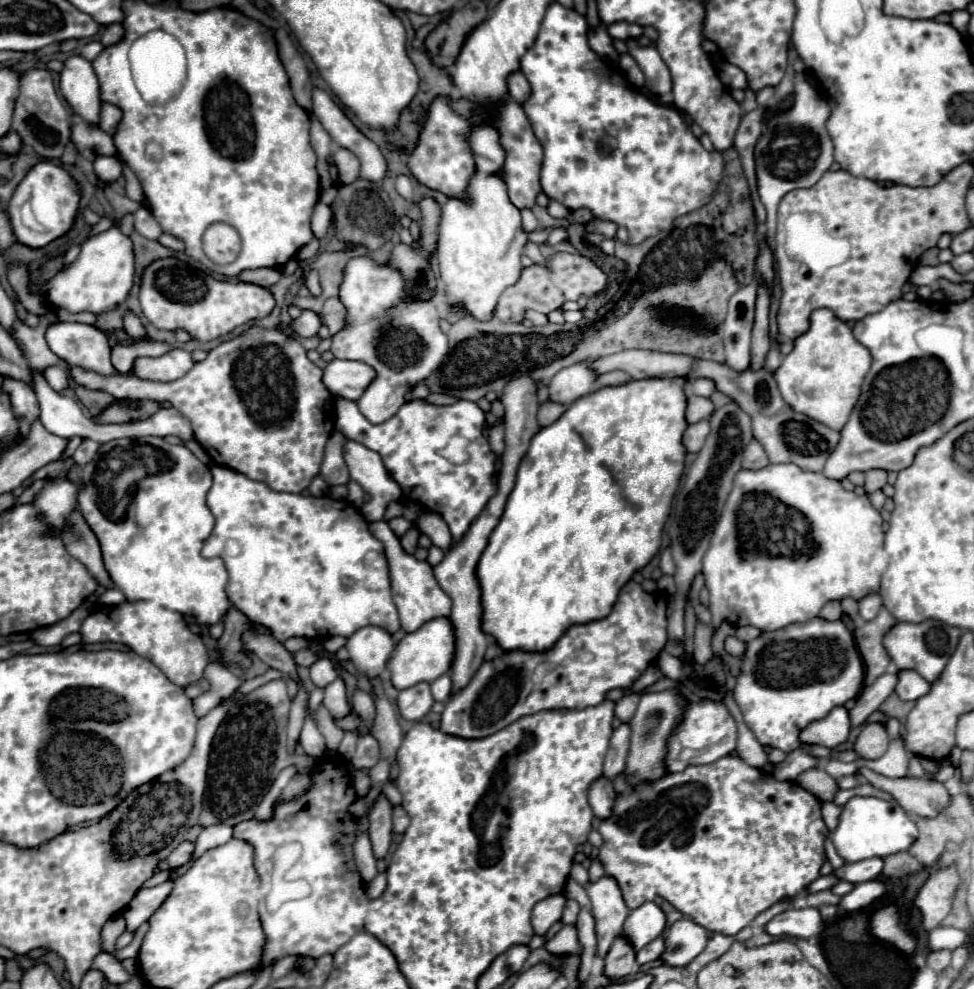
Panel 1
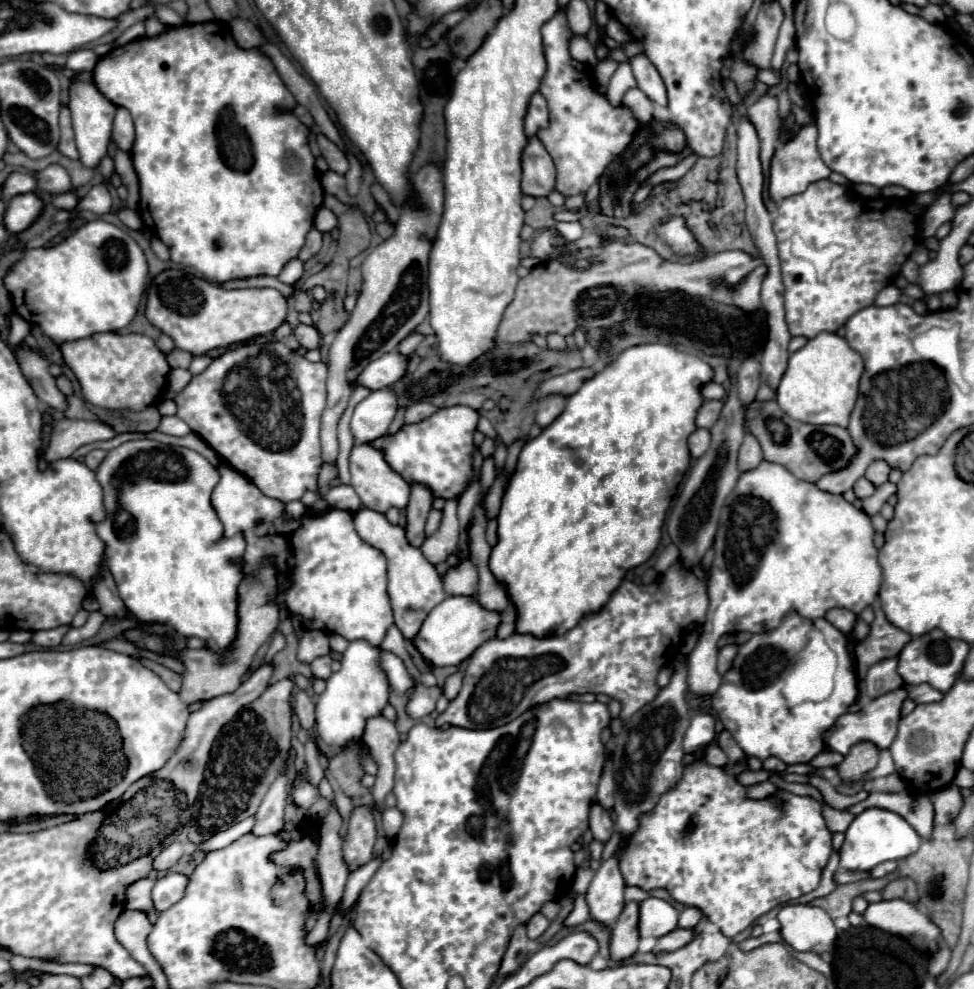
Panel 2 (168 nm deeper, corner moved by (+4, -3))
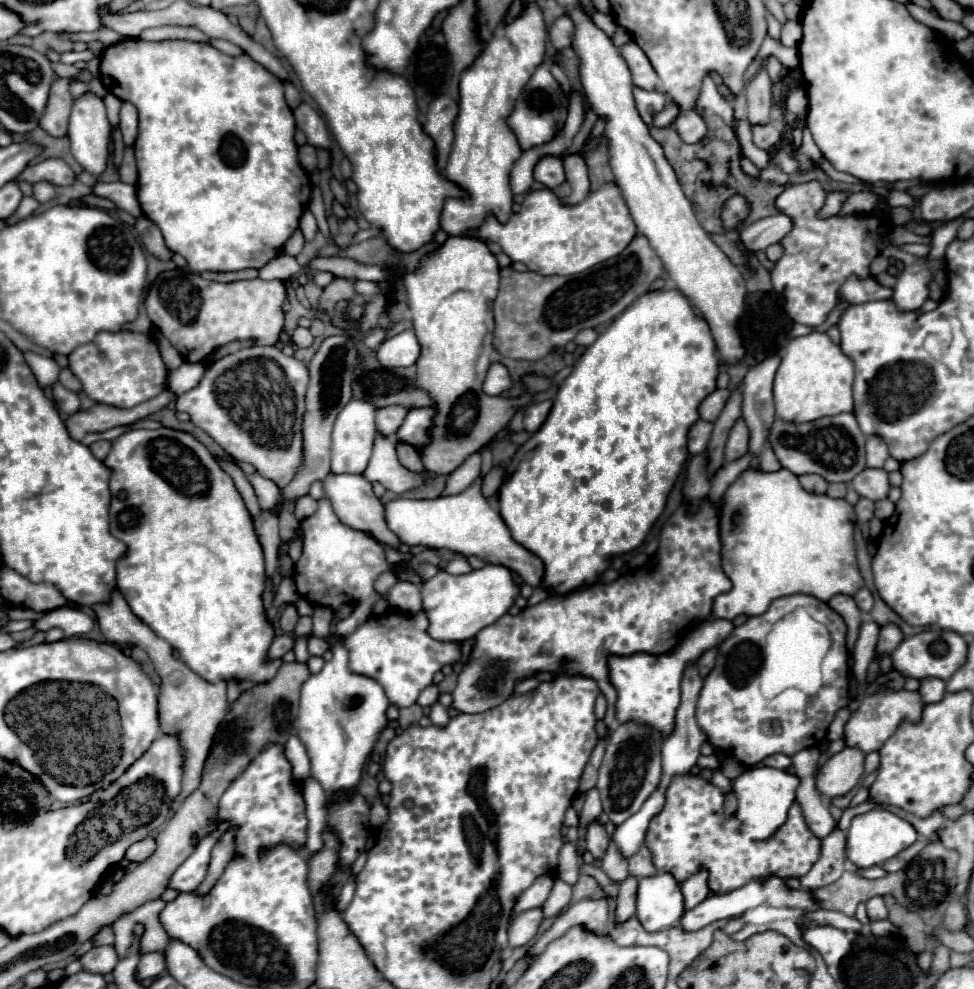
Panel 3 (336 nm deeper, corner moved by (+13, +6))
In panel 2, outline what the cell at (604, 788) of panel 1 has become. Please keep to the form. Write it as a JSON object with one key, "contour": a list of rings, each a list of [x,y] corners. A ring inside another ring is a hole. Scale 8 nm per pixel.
{"contour":[[[598,803],[590,807],[590,831],[596,841],[606,843],[614,831],[614,821],[610,819],[610,813],[602,809]]]}

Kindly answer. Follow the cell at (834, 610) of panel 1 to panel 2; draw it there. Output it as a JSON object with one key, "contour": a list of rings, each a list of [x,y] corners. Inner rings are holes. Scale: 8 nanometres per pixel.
{"contour":[[[830,609],[830,613],[826,613],[826,619],[834,627],[838,627],[842,633],[850,633],[854,629],[854,625],[856,625],[858,615],[848,611],[848,609]]]}

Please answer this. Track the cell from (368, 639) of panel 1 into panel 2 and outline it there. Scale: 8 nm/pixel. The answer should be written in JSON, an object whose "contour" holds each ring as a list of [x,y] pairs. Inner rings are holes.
{"contour":[[[352,641],[342,655],[340,671],[336,671],[328,677],[326,689],[322,691],[322,695],[316,701],[316,731],[326,745],[346,749],[352,743],[362,743],[366,721],[370,717],[382,715],[382,709],[388,705],[388,681],[386,681],[382,667],[378,665],[378,653],[380,653],[378,647],[372,647],[366,641]]]}

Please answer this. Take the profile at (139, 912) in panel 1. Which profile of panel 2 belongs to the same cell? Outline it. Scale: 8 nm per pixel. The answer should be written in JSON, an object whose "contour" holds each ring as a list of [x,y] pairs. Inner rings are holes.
{"contour":[[[168,873],[166,877],[160,877],[152,889],[152,899],[158,911],[166,911],[176,901],[184,897],[188,885],[188,877],[182,873]]]}

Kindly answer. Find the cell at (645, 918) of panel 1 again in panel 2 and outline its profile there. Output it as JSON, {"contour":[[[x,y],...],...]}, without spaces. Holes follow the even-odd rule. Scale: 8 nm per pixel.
{"contour":[[[648,897],[640,903],[642,937],[662,937],[678,927],[678,909],[664,899]]]}

